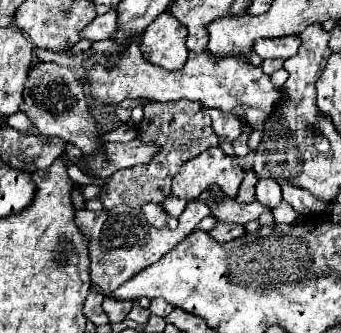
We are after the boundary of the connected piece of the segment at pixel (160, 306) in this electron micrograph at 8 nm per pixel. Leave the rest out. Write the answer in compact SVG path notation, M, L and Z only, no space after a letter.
M159 297L159 299L153 299L153 301L151 301L151 307L149 307L149 309L151 309L151 313L153 313L153 315L167 317L167 313L171 313L171 311L173 311L173 305L169 305L165 299L161 299L161 297Z

